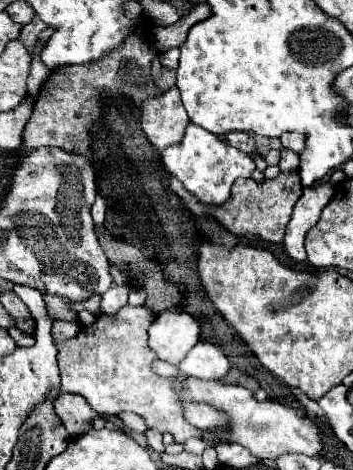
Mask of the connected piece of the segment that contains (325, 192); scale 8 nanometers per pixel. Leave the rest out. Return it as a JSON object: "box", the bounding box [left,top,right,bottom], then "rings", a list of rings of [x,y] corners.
{"box":[285,182,335,260],"rings":[[[317,182],[313,186],[303,188],[303,194],[299,198],[299,202],[293,208],[291,220],[285,228],[285,250],[293,260],[307,260],[305,256],[305,234],[319,222],[321,218],[321,210],[329,204],[331,196],[335,194],[333,184],[329,182]]]}

